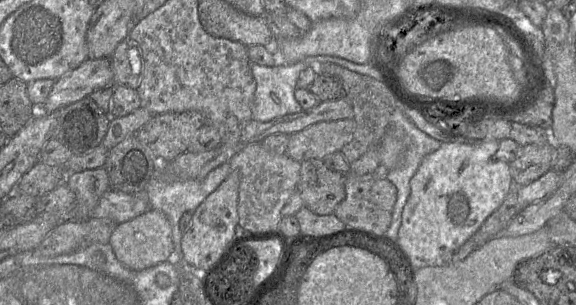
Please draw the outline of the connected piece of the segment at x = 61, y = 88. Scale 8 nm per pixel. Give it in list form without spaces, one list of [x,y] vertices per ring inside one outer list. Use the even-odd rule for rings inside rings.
[[[109,58],[87,59],[55,80],[51,92],[38,112],[55,113],[89,97],[96,90],[113,86],[114,75]]]

